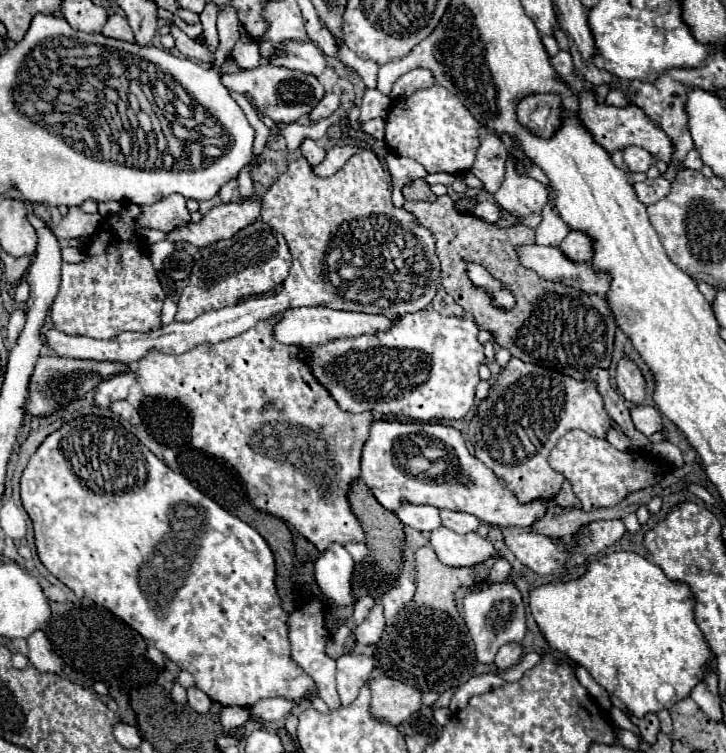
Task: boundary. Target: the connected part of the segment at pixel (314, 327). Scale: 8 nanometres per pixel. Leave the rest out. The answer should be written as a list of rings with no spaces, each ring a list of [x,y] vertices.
[[[303,306],[303,308],[289,308],[283,314],[277,316],[279,320],[273,326],[273,338],[281,344],[325,344],[333,338],[345,338],[345,336],[359,336],[369,332],[385,330],[393,324],[387,316],[369,316],[369,314],[357,314],[357,312],[343,312],[343,310],[331,310],[325,306]]]

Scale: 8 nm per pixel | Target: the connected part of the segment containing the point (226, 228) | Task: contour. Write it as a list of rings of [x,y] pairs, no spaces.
[[[249,198],[243,202],[229,202],[211,208],[201,222],[189,222],[173,232],[175,240],[187,240],[199,248],[205,248],[217,240],[231,238],[241,228],[257,222],[261,216],[261,198]]]

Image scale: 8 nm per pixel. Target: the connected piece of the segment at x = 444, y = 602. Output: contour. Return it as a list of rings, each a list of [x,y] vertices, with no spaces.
[[[423,546],[415,552],[415,568],[417,568],[417,592],[411,600],[411,604],[407,604],[405,608],[401,608],[395,616],[395,624],[387,626],[381,640],[375,644],[375,666],[383,670],[385,676],[395,678],[415,690],[421,692],[445,692],[451,688],[457,688],[461,684],[465,684],[473,672],[475,672],[475,646],[473,640],[469,636],[469,630],[465,628],[465,622],[461,618],[461,614],[457,612],[455,606],[455,592],[459,586],[463,584],[475,584],[485,580],[491,572],[493,566],[493,558],[489,558],[483,564],[471,566],[471,568],[451,568],[439,562],[439,558],[435,556],[431,546]]]

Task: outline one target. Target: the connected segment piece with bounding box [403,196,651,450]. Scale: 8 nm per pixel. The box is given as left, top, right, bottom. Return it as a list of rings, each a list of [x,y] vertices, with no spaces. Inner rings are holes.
[[[439,196],[435,202],[405,202],[403,208],[415,214],[419,224],[433,232],[437,240],[437,256],[441,260],[441,286],[469,316],[473,316],[479,328],[489,330],[493,334],[493,340],[501,348],[509,350],[515,358],[521,358],[523,362],[539,364],[543,368],[561,372],[581,382],[593,382],[597,386],[597,392],[603,396],[607,414],[625,432],[633,448],[651,450],[649,438],[637,432],[637,428],[633,426],[625,400],[619,398],[619,394],[609,384],[609,364],[613,354],[617,320],[605,296],[587,294],[579,288],[545,280],[537,276],[533,270],[521,266],[517,248],[535,242],[535,230],[529,226],[501,228],[481,218],[459,214],[453,208],[449,196]],[[471,262],[487,268],[493,278],[499,278],[503,288],[513,292],[513,308],[503,310],[501,306],[495,306],[491,294],[469,280],[467,264]]]

